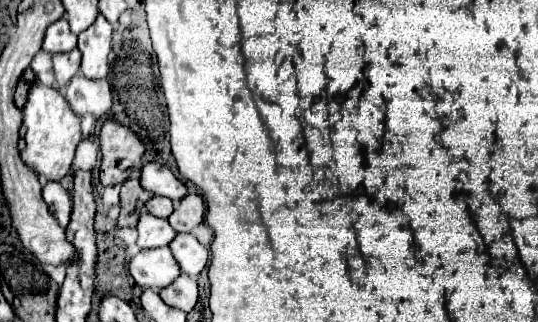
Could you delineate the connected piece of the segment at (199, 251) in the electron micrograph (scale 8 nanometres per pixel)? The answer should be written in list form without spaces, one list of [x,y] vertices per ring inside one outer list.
[[[176,234],[176,238],[170,242],[170,250],[180,268],[192,278],[196,278],[208,262],[208,250],[198,242],[194,234]]]

